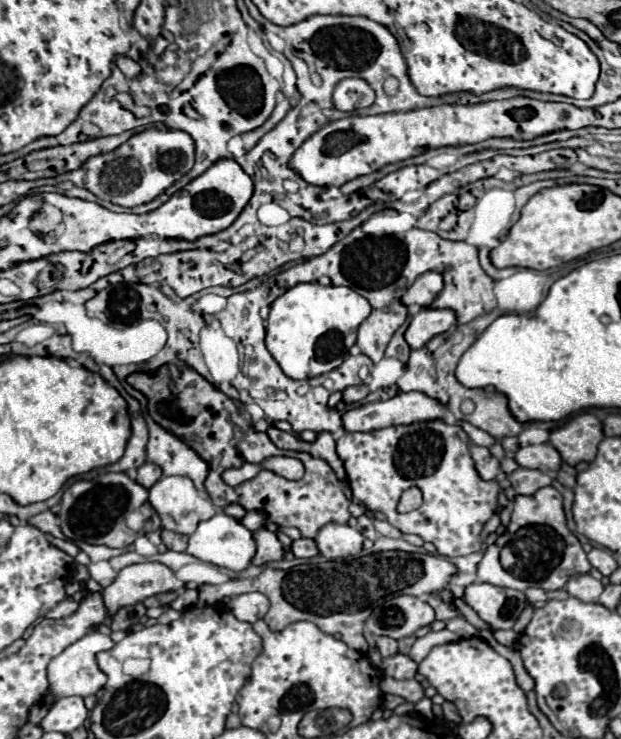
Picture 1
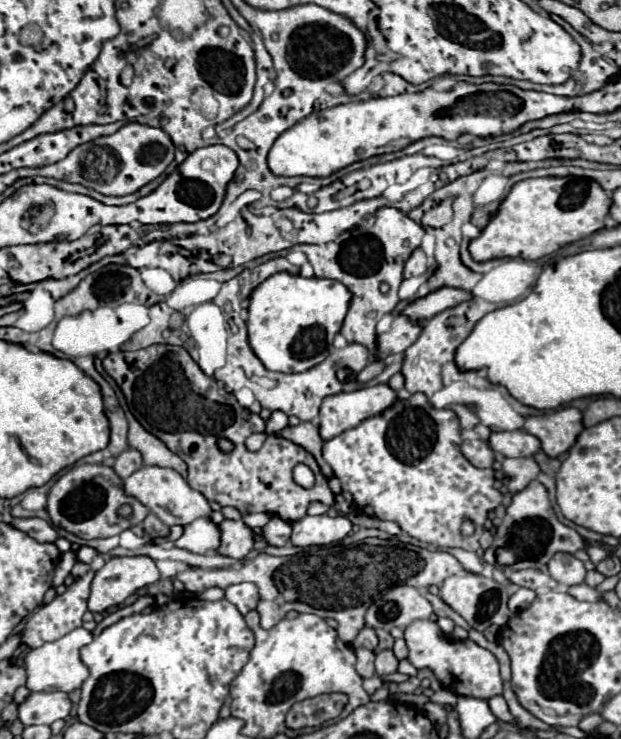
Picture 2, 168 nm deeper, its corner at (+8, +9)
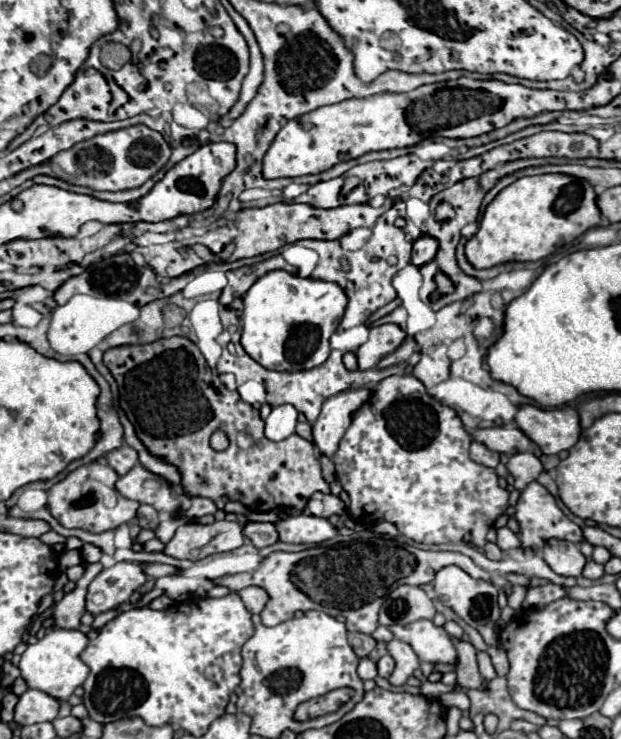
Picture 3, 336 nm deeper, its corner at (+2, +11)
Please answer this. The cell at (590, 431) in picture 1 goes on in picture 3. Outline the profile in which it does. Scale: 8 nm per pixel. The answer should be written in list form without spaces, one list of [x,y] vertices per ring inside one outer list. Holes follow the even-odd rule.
[[[531,404],[521,406],[515,424],[545,452],[559,454],[561,450],[569,450],[581,434],[579,414],[571,406],[541,410]]]

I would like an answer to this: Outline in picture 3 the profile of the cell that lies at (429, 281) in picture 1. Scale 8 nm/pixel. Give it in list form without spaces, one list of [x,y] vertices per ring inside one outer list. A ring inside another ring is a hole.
[[[421,236],[415,240],[413,244],[413,256],[411,256],[411,262],[415,266],[423,266],[427,264],[429,260],[433,260],[433,256],[437,254],[437,240],[431,238],[431,236]]]

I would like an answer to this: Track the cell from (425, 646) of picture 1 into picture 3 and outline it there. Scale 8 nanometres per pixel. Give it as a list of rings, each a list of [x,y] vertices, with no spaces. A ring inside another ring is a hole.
[[[391,640],[387,644],[387,650],[389,650],[389,654],[393,656],[393,660],[397,664],[391,678],[389,678],[389,682],[393,686],[403,686],[407,682],[407,678],[419,668],[417,654],[413,652],[413,648],[409,644],[405,644],[401,640]]]

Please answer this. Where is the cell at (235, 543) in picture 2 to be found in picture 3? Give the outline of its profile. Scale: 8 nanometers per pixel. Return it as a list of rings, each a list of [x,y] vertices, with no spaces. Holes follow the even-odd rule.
[[[219,520],[209,526],[183,524],[173,540],[165,546],[165,554],[187,560],[201,560],[217,552],[231,552],[245,544],[243,526],[233,520]]]

